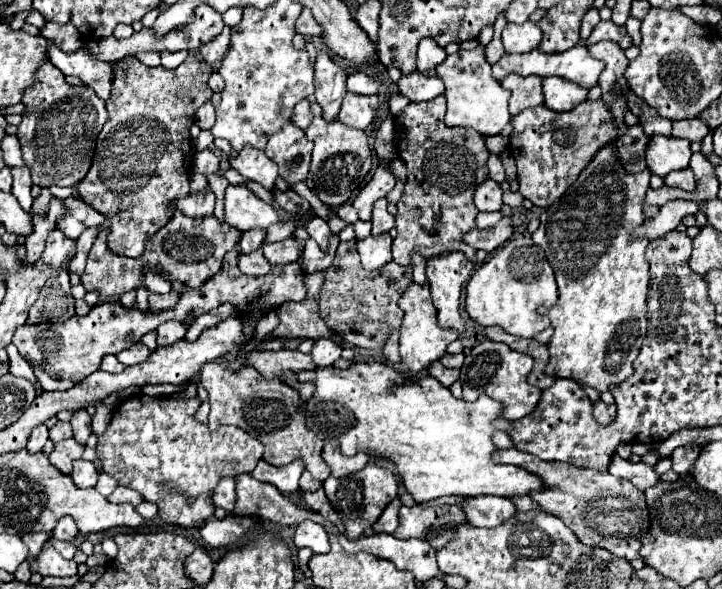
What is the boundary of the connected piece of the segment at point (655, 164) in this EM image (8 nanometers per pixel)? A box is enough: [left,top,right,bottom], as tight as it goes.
[647,136,691,176]

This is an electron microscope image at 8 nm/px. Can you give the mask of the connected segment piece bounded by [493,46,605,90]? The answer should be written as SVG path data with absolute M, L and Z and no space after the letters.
M573 46L565 52L557 52L557 54L545 54L545 52L539 52L539 50L533 50L533 52L527 52L527 54L505 54L495 66L493 66L493 76L497 80L501 80L503 76L507 76L509 72L517 72L521 76L529 76L529 74L535 74L535 76L559 76L559 78L565 78L581 88L587 88L591 90L595 84L597 84L597 78L599 74L603 72L605 68L605 62L589 56L589 50L587 46Z

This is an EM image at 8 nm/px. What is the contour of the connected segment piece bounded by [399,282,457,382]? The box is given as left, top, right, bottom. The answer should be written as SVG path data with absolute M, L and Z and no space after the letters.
M411 284L399 298L399 306L403 308L405 316L403 316L403 324L401 324L401 338L399 338L399 352L401 352L401 368L407 368L405 372L405 382L417 378L417 374L423 368L429 368L435 360L441 358L441 354L445 354L445 348L449 342L457 340L457 332L455 330L443 330L437 326L437 310L433 306L431 300L431 292L427 286L419 286L419 284Z

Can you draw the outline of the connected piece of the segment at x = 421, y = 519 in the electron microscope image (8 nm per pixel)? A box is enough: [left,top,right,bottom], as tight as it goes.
[393,506,467,550]

